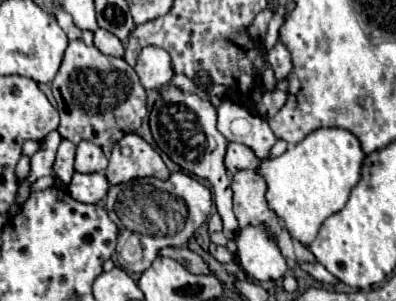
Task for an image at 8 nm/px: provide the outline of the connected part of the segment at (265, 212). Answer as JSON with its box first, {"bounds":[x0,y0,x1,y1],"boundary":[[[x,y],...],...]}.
{"bounds":[232,170,284,236],"boundary":[[[240,170],[234,174],[232,190],[234,214],[240,222],[240,228],[250,224],[266,224],[274,236],[284,230],[282,220],[266,204],[266,184],[262,176],[258,176],[254,170]]]}

